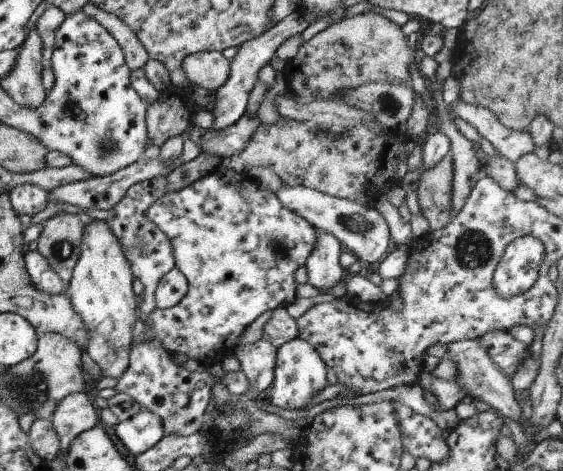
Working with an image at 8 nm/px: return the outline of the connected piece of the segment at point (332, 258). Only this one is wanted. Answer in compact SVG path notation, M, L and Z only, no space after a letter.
M316 231L315 248L307 257L307 283L320 291L332 289L345 274L339 265L339 254L343 251L340 242L330 234Z

